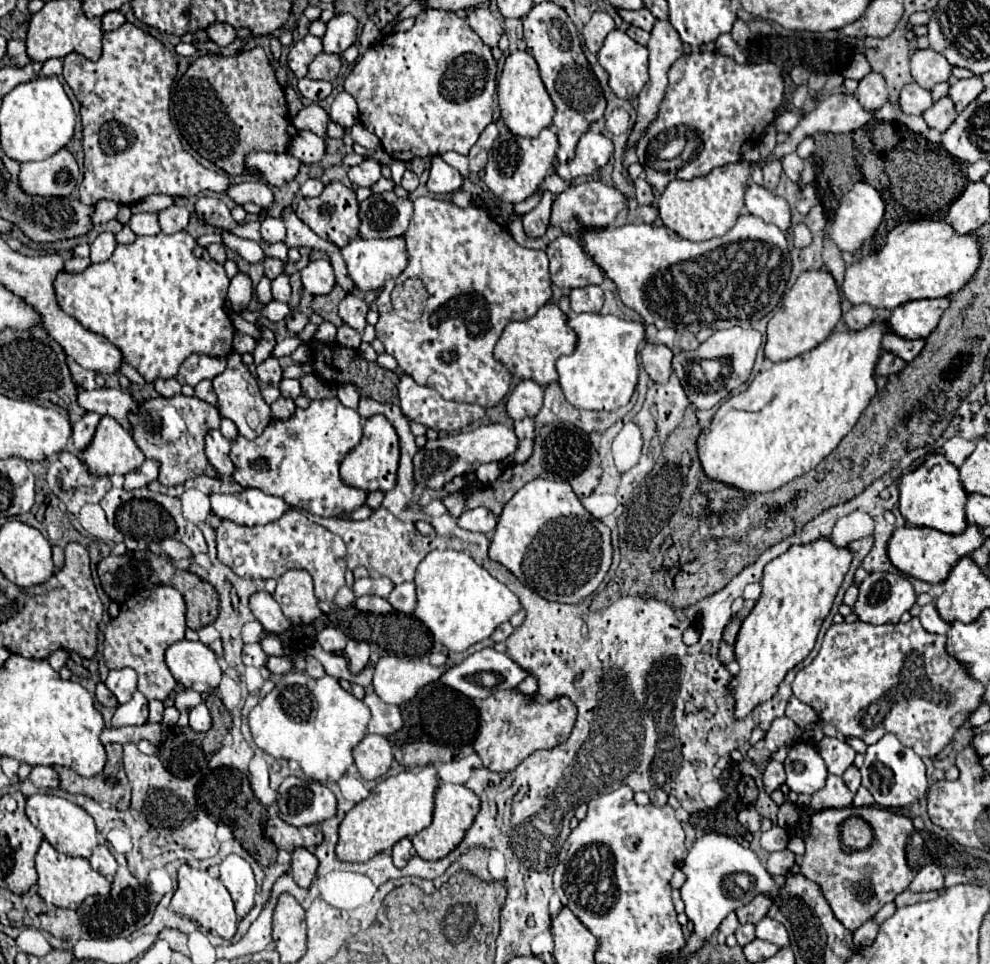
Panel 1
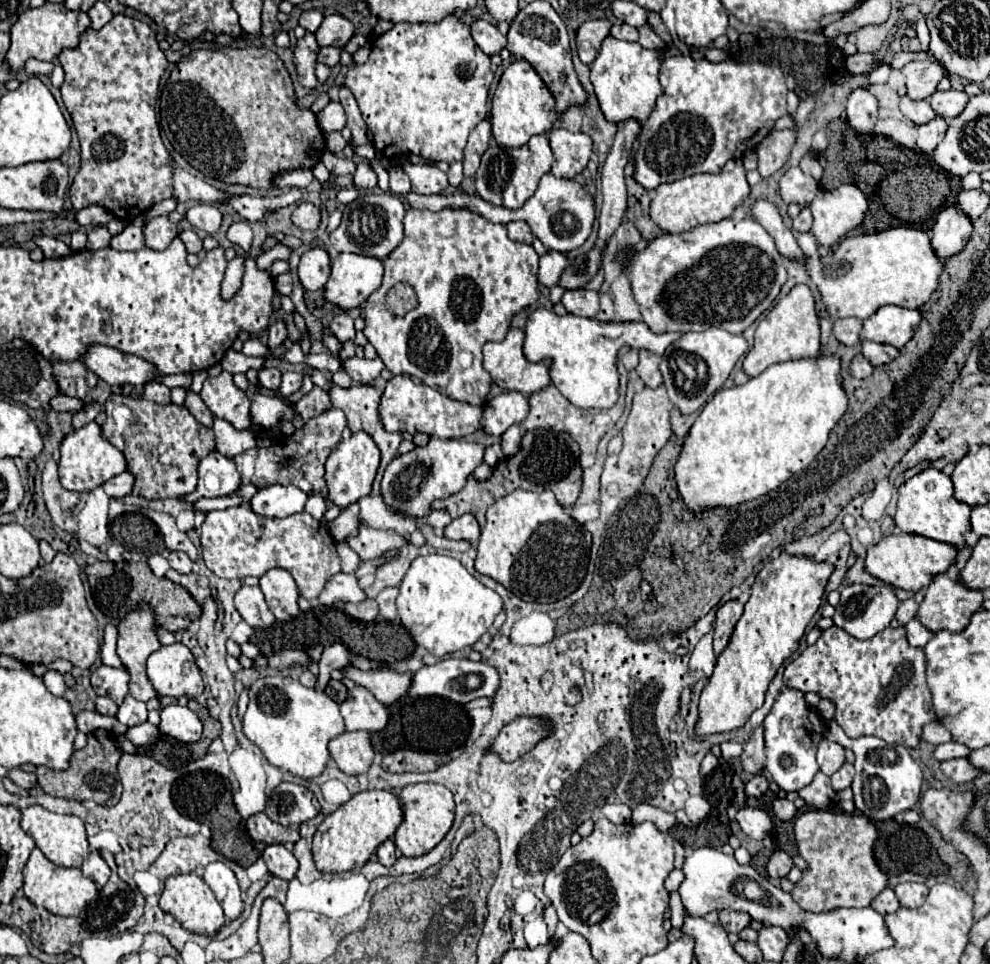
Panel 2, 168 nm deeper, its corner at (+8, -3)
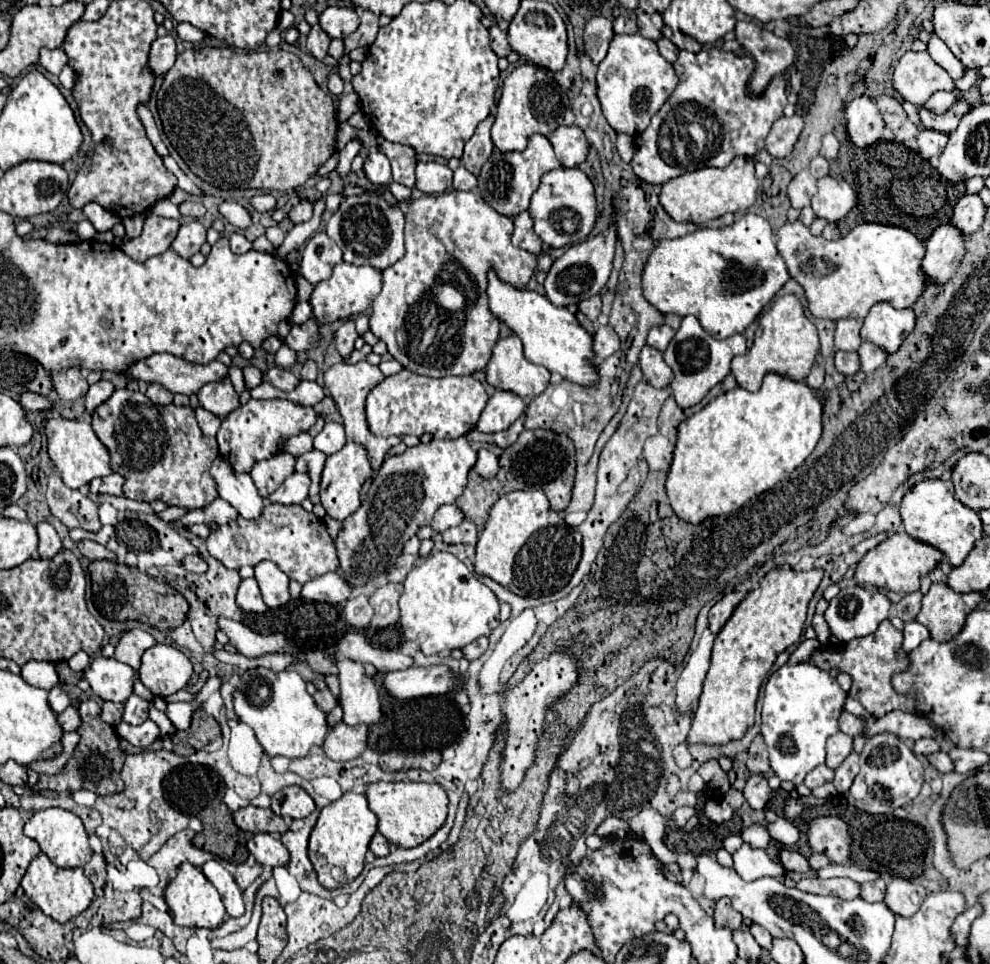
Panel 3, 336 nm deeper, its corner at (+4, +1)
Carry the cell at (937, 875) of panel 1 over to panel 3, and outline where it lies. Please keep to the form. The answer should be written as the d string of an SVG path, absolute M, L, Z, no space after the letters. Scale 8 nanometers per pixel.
M895 877L887 885L885 903L893 913L903 915L903 917L911 917L919 911L925 897L927 897L927 891L923 885L913 883L909 879L903 879L903 877Z

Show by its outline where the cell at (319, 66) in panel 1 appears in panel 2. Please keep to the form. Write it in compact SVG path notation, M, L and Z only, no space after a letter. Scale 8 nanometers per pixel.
M321 47L317 61L319 63L325 63L329 67L335 67L339 63L339 55L341 55L341 49L339 47Z

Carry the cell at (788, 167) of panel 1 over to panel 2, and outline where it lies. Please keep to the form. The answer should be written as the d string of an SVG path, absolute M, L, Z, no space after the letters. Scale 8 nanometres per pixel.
M791 167L789 171L785 171L785 175L779 181L779 187L781 197L787 205L797 203L801 207L809 205L819 191L819 183L811 175L805 175L799 167Z

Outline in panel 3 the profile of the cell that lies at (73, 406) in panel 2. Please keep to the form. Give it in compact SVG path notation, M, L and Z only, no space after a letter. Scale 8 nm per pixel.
M23 393L19 403L21 403L23 409L27 409L27 411L49 411L49 409L55 407L53 401L49 401L49 399L43 397L43 395L37 395L37 393Z

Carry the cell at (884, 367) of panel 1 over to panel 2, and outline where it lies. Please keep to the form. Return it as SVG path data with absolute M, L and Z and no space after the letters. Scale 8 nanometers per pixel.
M857 353L851 363L849 363L849 373L855 377L855 379L867 379L871 373L873 373L873 365L861 355Z

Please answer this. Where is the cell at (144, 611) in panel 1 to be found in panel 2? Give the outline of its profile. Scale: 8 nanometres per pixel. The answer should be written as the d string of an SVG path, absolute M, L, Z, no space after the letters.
M141 603L135 611L127 613L125 619L119 623L119 639L117 639L117 655L119 659L123 661L123 665L127 667L129 675L131 675L131 683L129 683L129 689L131 689L131 695L139 701L149 701L153 697L157 697L153 685L149 683L147 679L147 673L145 673L145 661L147 657L157 651L161 645L157 641L157 635L155 635L155 621L153 621L153 609L147 605L147 603Z

